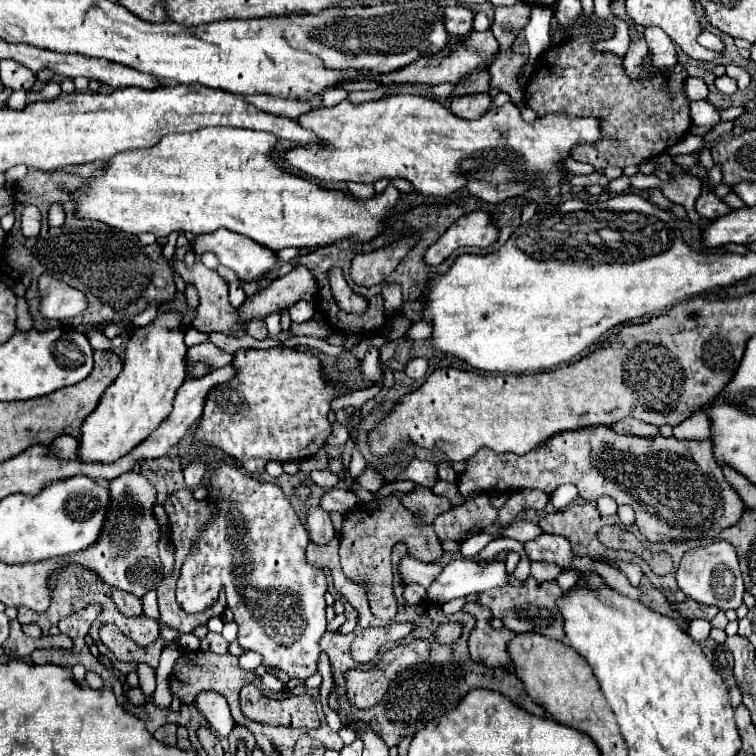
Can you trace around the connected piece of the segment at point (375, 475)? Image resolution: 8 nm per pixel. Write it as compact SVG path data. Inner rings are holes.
M366 467L358 477L356 477L356 483L360 485L360 487L364 487L364 489L368 489L370 493L374 493L374 491L378 491L380 487L382 487L382 475L376 471L376 469L372 469L372 467Z

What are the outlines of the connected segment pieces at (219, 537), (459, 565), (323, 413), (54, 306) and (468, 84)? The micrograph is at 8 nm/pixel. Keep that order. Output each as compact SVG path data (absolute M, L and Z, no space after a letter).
M216 465L212 469L212 477L210 477L210 483L212 483L212 491L208 495L208 501L210 501L210 507L216 507L220 513L216 515L216 521L210 523L206 529L204 529L204 535L202 539L198 541L196 545L196 551L192 555L186 557L184 561L184 567L180 571L180 579L178 579L178 589L176 589L176 599L178 599L178 605L186 611L186 613L198 613L198 611L204 611L208 609L210 605L214 605L214 601L218 599L218 587L224 585L226 589L226 595L228 595L228 609L234 613L234 621L238 623L238 643L242 649L246 651L256 651L262 655L262 665L264 667L276 667L276 669L282 669L286 671L292 679L300 679L300 677L310 677L314 671L316 671L316 661L318 661L318 655L320 655L320 637L324 635L326 631L326 601L324 601L324 593L326 593L326 573L322 569L316 569L312 565L306 563L306 557L304 557L304 551L306 551L306 545L310 543L308 539L308 531L304 529L300 517L294 513L290 501L284 497L282 489L274 483L262 483L262 481L256 481L248 475L244 475L240 469L236 467L230 467L230 465Z
M454 559L450 561L442 573L428 587L428 599L436 605L444 605L452 599L466 597L472 593L488 591L500 587L508 581L504 563L488 563L480 565L472 559Z
M240 349L234 353L234 359L232 359L232 367L236 369L236 377L232 381L226 381L226 383L220 383L220 385L214 385L210 389L210 393L206 395L206 403L204 403L204 411L202 411L202 417L198 421L198 427L194 431L194 445L198 449L204 449L204 447L216 447L220 451L224 451L226 455L234 457L248 473L262 473L264 471L264 465L274 459L274 461L280 461L280 463L286 463L286 461L304 461L304 459L310 459L312 455L316 455L328 435L330 435L330 421L328 421L328 411L330 411L330 401L336 397L336 389L332 385L328 385L324 379L322 379L322 373L320 373L320 361L316 355L312 353L306 353L306 351L296 351L296 349Z
M42 275L38 279L38 291L40 313L48 319L68 319L70 315L80 315L86 309L84 293L74 291L52 275Z
M482 71L482 73L472 73L468 79L460 81L454 85L454 91L450 97L456 97L456 95L468 95L468 93L486 93L488 91L488 71Z

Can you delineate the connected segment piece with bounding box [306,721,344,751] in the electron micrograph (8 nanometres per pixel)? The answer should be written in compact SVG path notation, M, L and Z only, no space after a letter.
M322 721L320 729L316 729L316 731L308 731L306 735L308 735L308 737L312 737L312 739L318 739L318 741L322 741L326 749L340 751L340 749L344 747L344 743L342 743L342 739L338 737L338 733L336 733L336 731L332 731L332 729L326 725L326 721Z

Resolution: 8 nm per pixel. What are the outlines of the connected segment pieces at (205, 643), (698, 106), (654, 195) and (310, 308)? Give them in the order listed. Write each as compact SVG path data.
M208 633L202 641L200 641L200 651L212 651L218 655L224 655L228 651L228 643L224 641L222 635L218 633Z
M692 101L690 103L690 117L696 127L702 127L708 131L720 123L718 109L712 107L708 101Z
M648 189L648 197L650 197L650 201L652 201L654 205L658 205L658 207L662 207L662 209L665 210L669 210L673 205L671 201L662 195L660 189Z
M298 301L296 305L292 305L290 309L290 319L296 321L296 323L304 323L304 321L310 321L312 315L314 315L314 305L310 301Z

